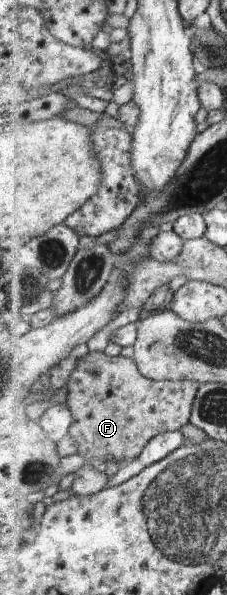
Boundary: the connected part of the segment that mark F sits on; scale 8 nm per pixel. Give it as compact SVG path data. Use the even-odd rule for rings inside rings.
M104 350L89 352L77 360L68 381L66 403L73 418L69 436L78 446L77 454L83 456L86 462L97 464L111 454L112 460L119 467L124 467L144 450L152 438L170 430L180 431L191 422L194 399L200 386L199 382L192 381L153 381L142 374L133 357L110 356Z

